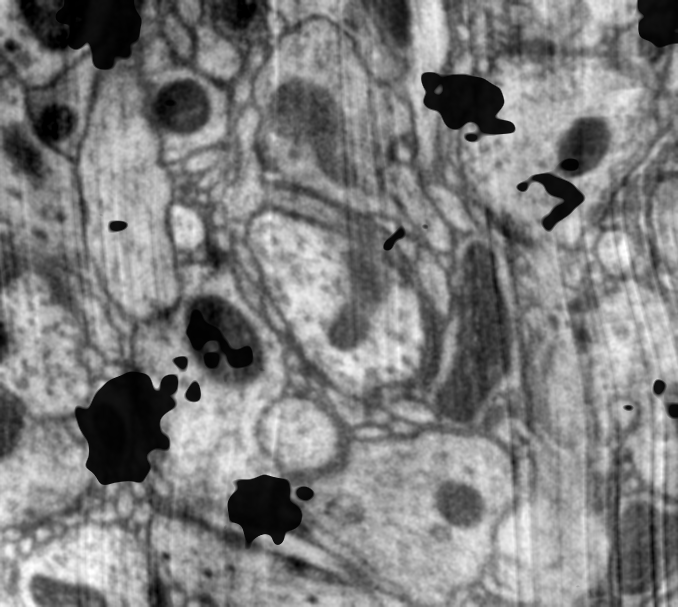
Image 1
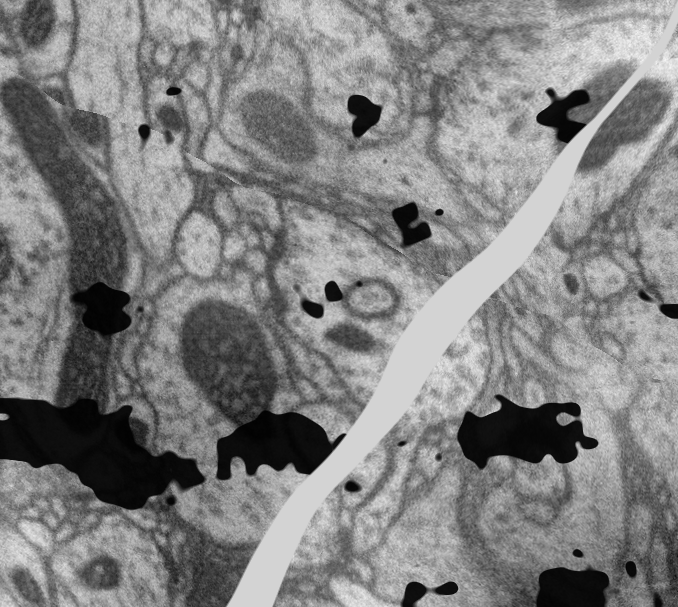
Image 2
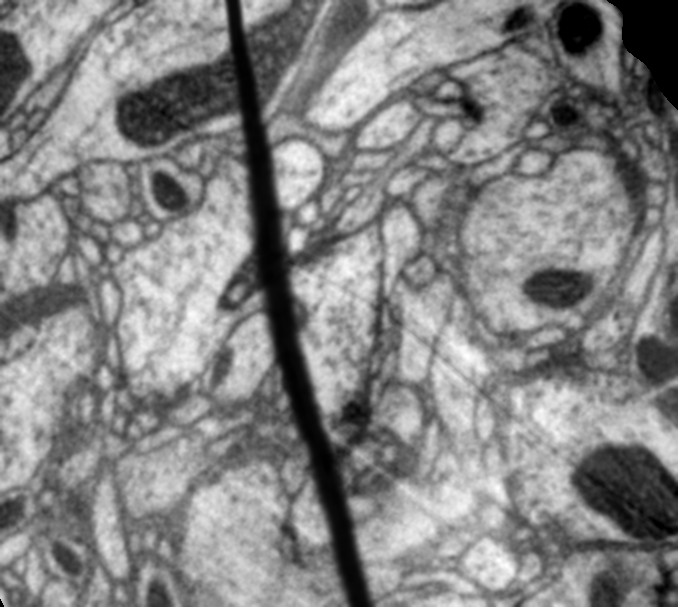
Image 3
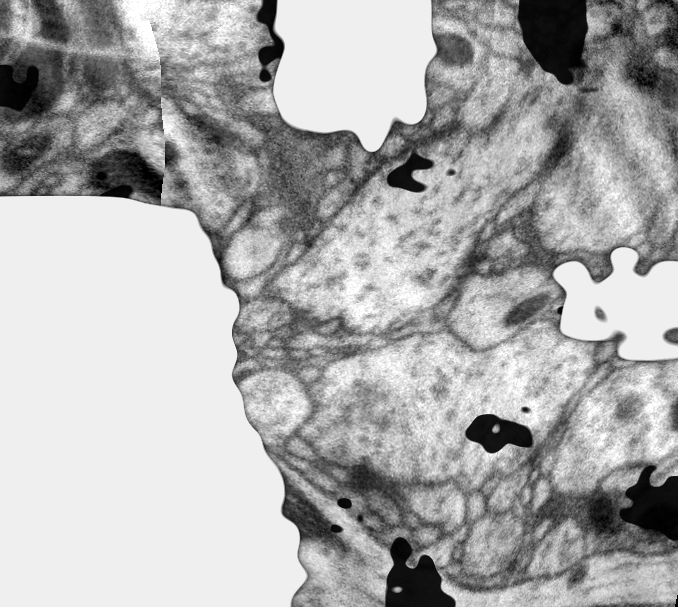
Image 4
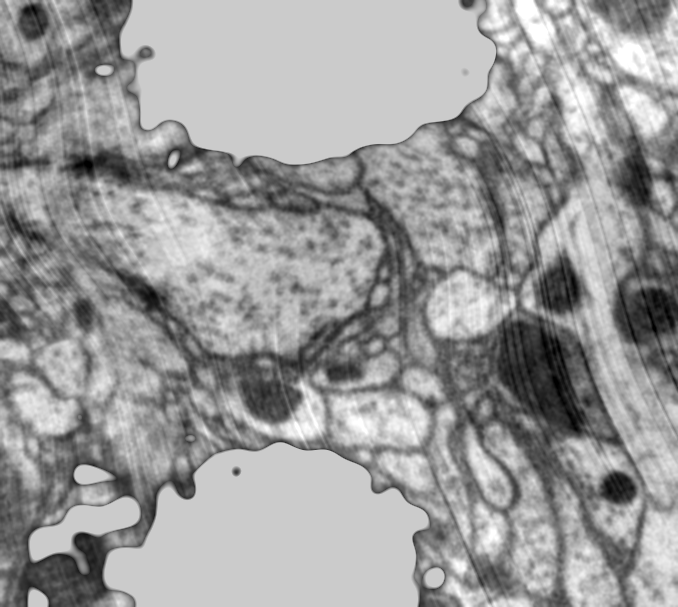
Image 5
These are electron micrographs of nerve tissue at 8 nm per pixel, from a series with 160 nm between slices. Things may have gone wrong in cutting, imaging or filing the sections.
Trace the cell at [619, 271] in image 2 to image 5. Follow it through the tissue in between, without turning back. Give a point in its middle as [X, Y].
[62, 366]

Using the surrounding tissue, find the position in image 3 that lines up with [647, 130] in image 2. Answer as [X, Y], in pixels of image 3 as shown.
[635, 525]

